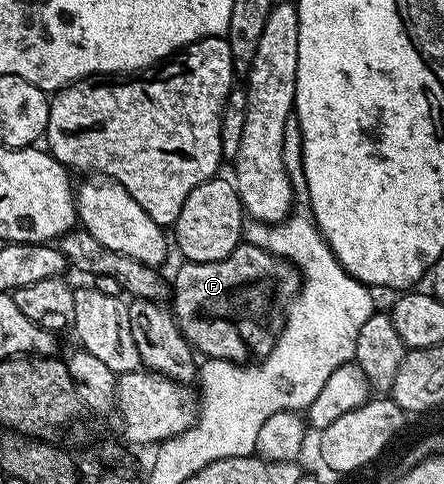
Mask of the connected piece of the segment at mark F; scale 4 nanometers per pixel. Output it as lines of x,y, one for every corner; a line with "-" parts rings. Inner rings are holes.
249,243
237,245
224,259
216,263
186,261
172,276
172,312
186,342
203,358
216,361
246,363
267,357
282,333
286,310
298,295
300,273
288,261
281,260

